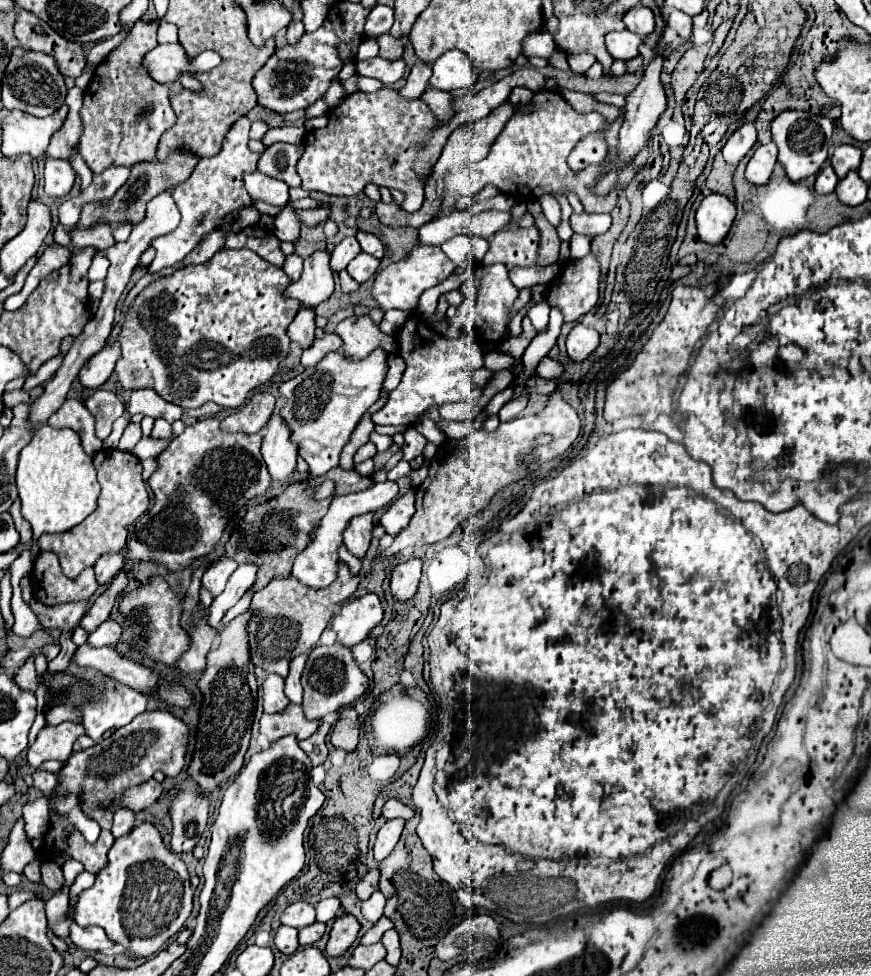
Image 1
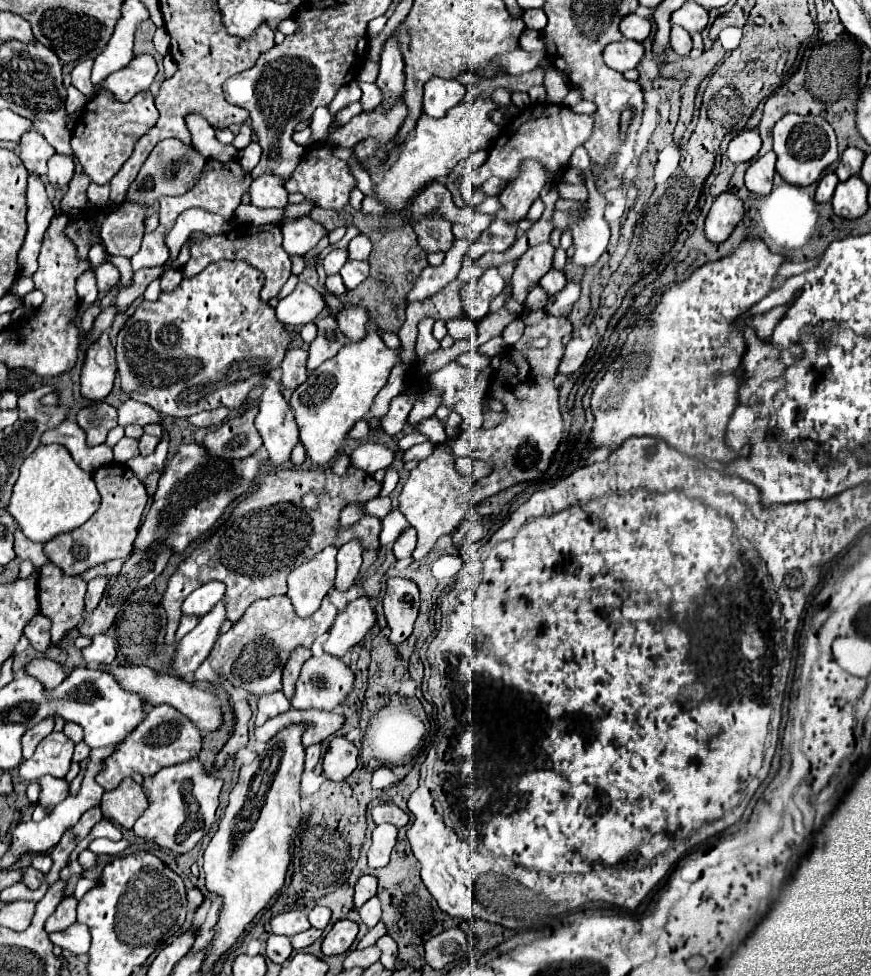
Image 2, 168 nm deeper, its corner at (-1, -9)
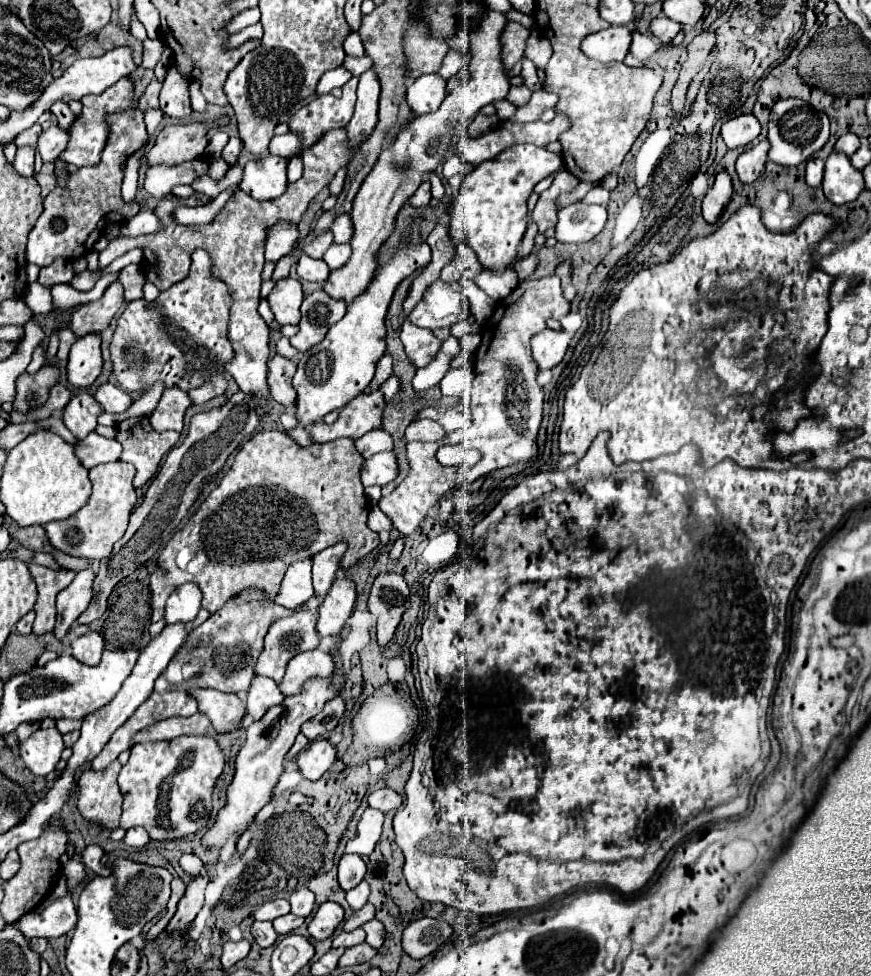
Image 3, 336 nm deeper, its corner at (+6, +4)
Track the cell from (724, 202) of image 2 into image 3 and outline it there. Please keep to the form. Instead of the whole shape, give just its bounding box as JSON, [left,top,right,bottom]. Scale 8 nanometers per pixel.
[702,171,732,223]

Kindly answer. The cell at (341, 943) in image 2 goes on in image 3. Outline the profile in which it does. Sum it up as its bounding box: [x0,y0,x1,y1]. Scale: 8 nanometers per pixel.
[308,901,344,941]

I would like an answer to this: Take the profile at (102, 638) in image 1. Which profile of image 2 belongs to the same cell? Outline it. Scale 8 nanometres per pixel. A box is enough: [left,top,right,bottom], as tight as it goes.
[83,634,115,664]

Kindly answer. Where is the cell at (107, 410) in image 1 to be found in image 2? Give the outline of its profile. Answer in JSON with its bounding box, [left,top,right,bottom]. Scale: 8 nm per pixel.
[77,402,117,446]

